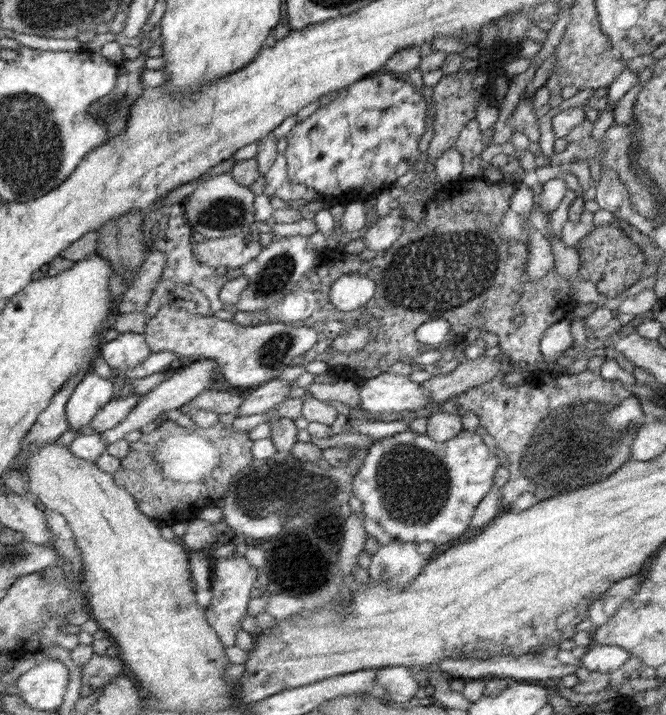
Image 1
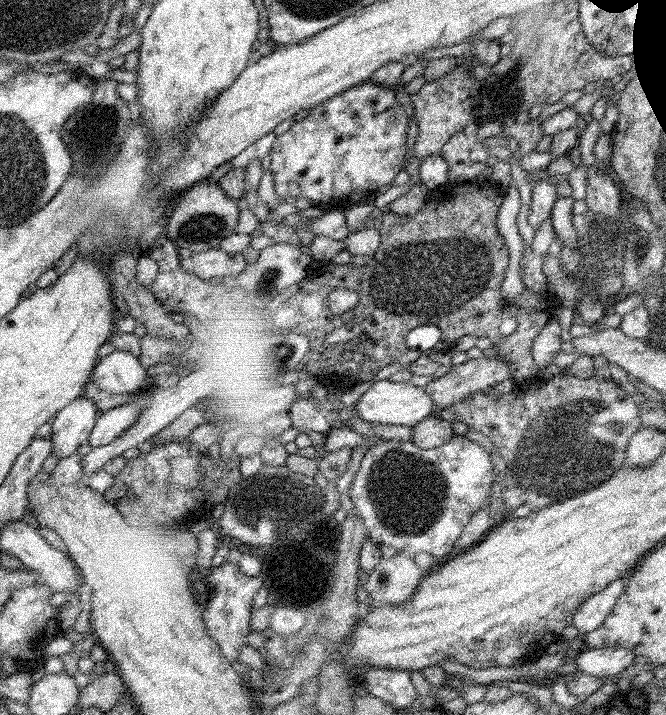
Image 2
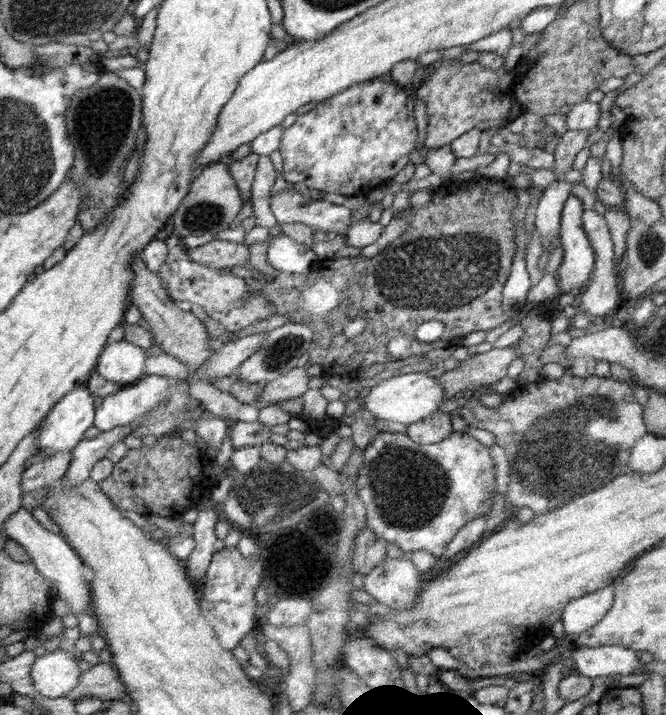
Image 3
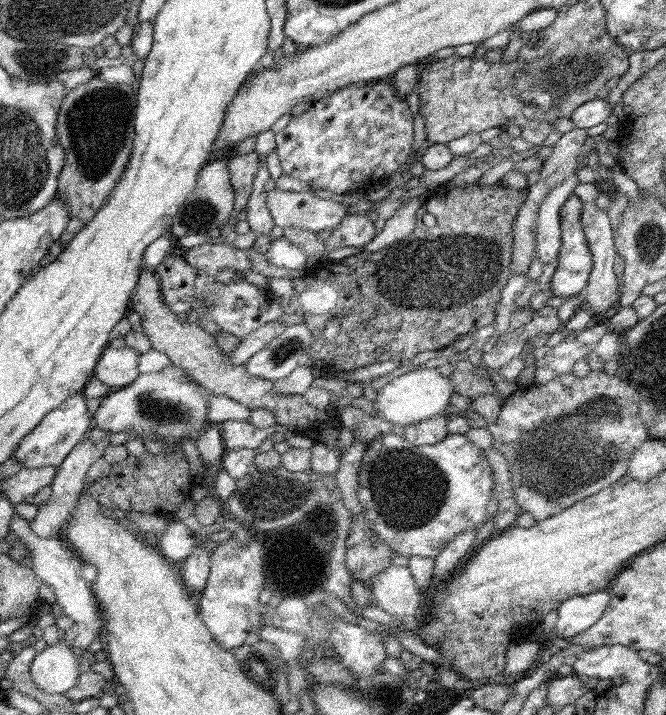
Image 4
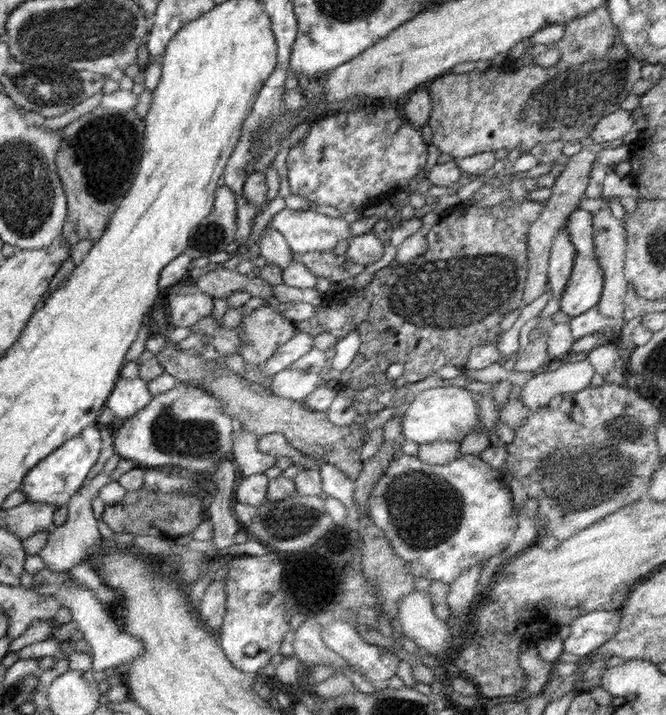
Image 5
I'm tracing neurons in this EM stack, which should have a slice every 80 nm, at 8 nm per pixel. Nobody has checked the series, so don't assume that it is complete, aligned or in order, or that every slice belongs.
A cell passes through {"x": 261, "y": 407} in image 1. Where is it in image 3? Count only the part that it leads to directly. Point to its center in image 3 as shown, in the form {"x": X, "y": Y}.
{"x": 295, "y": 384}

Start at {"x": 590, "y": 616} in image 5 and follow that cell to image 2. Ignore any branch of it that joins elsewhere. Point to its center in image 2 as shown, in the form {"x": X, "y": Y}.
{"x": 593, "y": 614}

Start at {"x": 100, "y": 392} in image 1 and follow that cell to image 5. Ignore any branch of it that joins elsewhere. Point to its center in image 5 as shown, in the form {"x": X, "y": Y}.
{"x": 56, "y": 481}

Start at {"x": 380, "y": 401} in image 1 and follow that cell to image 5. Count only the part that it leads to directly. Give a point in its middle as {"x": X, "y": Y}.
{"x": 444, "y": 413}

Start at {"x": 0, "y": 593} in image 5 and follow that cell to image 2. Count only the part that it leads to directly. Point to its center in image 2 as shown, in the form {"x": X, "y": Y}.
{"x": 30, "y": 622}

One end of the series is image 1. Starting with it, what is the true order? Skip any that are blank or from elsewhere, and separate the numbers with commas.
1, 2, 3, 4, 5

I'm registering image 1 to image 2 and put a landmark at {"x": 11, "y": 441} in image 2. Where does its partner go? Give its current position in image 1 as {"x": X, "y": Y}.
{"x": 16, "y": 423}

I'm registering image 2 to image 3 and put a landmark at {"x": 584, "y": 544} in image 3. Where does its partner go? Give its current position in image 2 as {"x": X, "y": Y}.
{"x": 583, "y": 546}

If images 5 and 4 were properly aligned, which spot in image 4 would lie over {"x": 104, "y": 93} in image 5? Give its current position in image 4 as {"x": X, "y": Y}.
{"x": 94, "y": 68}

